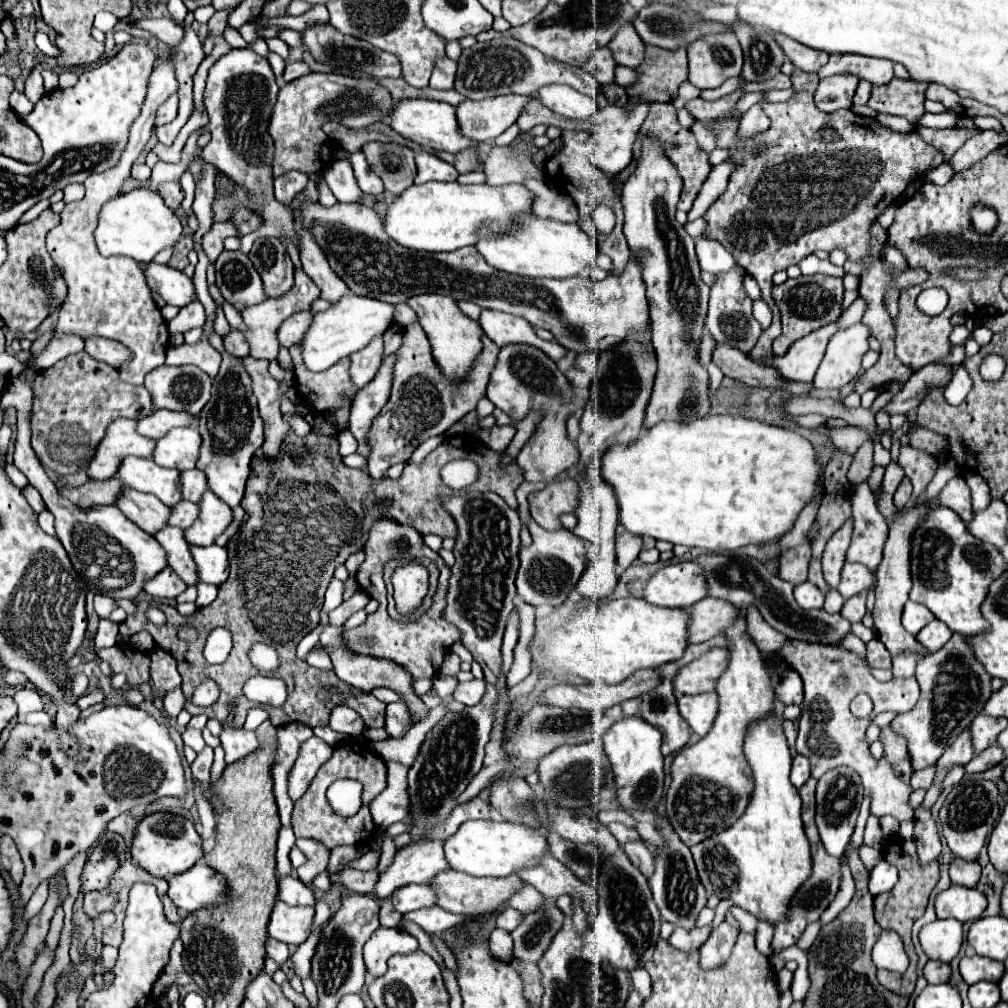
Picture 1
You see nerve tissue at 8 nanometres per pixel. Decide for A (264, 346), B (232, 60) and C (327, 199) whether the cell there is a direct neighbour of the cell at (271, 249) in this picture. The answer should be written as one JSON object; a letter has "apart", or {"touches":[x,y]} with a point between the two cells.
{"A":{"touches":[289,288]},"B":{"touches":[260,237]},"C":"apart"}

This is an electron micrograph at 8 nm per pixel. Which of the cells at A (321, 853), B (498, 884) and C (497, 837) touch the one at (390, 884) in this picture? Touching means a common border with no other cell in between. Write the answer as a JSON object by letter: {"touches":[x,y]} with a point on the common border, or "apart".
{"A":"apart","B":{"touches":[438,873]},"C":{"touches":[445,856]}}

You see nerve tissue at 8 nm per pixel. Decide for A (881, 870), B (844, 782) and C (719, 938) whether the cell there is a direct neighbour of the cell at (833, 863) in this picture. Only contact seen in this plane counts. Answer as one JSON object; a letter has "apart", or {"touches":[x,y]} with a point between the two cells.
{"A":"apart","B":{"touches":[816,825]},"C":"apart"}

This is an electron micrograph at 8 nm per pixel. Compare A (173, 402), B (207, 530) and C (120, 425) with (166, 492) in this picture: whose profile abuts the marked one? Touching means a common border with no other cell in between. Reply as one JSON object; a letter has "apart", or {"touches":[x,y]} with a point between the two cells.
{"A":"apart","B":"apart","C":{"touches":[129,456]}}

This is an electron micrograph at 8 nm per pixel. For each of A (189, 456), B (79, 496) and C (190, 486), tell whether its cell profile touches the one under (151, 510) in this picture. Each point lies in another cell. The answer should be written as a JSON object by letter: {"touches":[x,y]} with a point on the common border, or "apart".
{"A":"apart","B":{"touches":[118,495]},"C":"apart"}

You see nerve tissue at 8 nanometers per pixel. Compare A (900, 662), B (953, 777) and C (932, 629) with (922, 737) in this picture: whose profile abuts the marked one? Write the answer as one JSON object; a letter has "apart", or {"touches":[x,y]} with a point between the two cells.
{"A":{"touches":[915,666]},"B":"apart","C":{"touches":[942,645]}}

